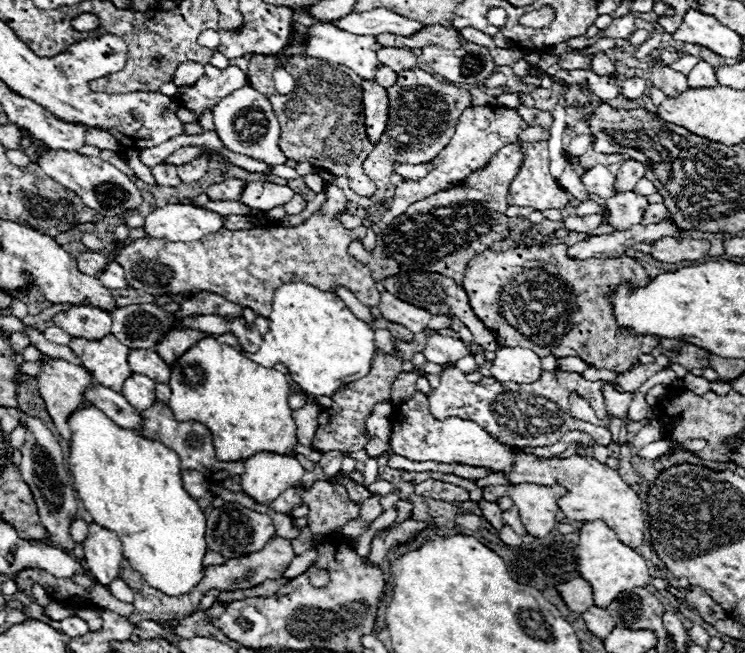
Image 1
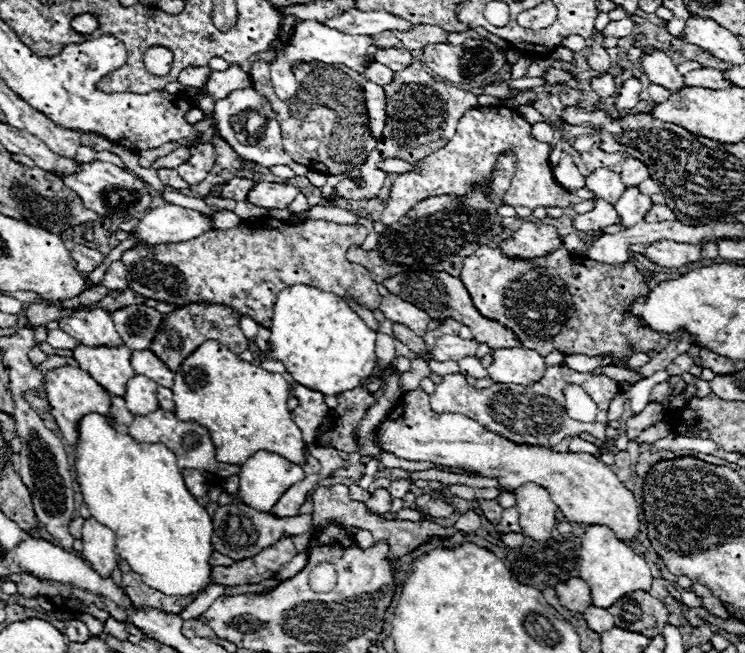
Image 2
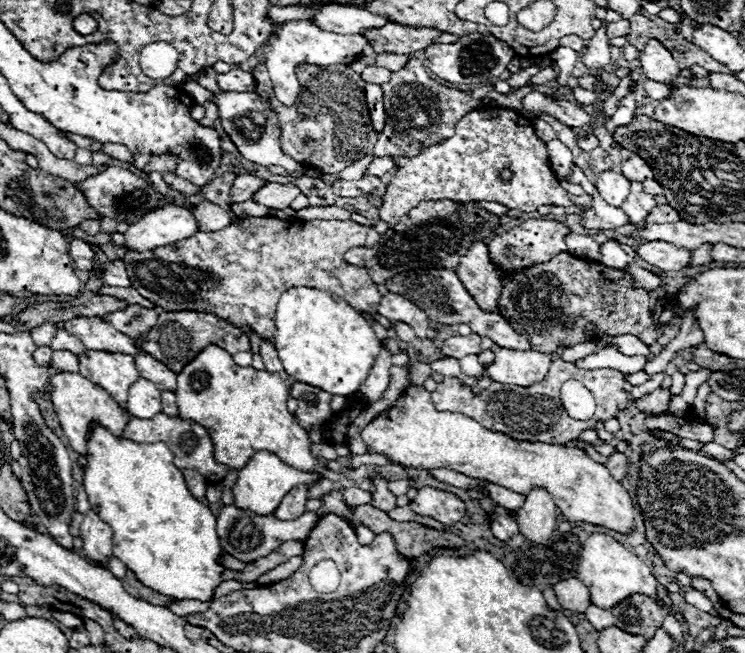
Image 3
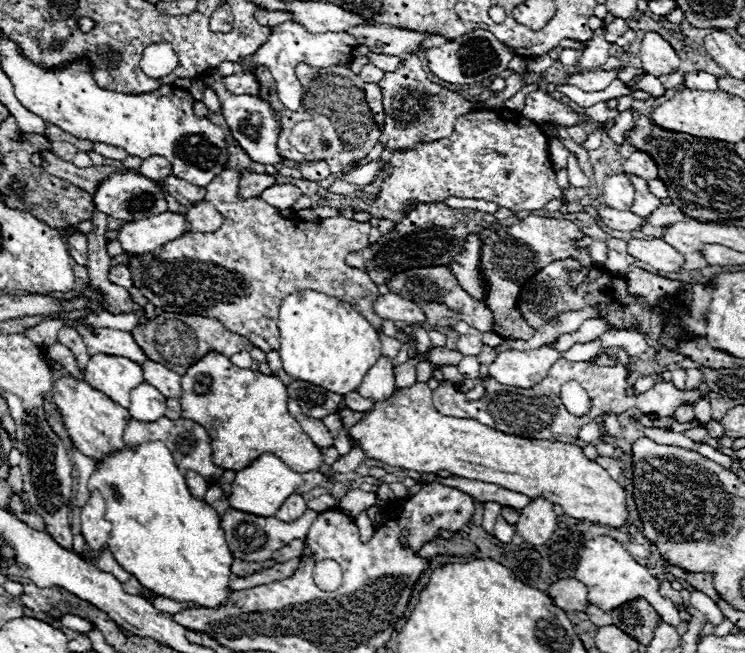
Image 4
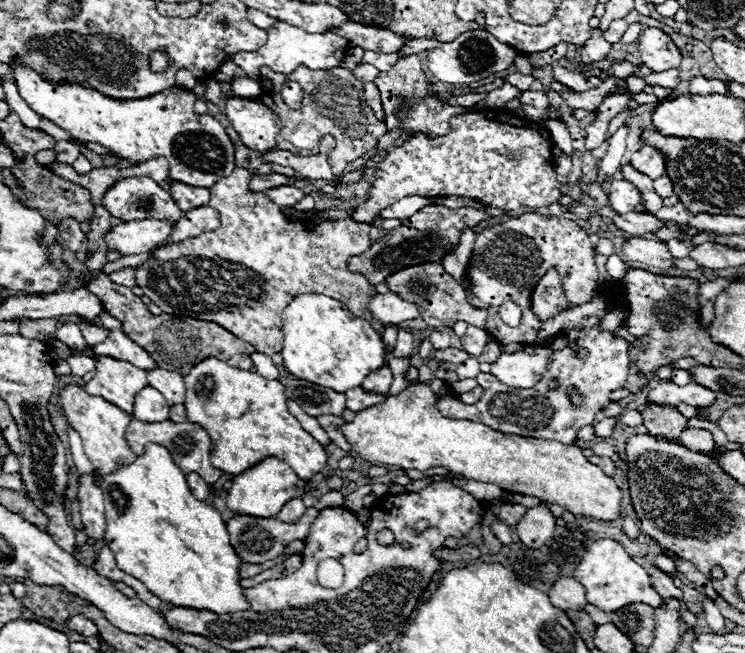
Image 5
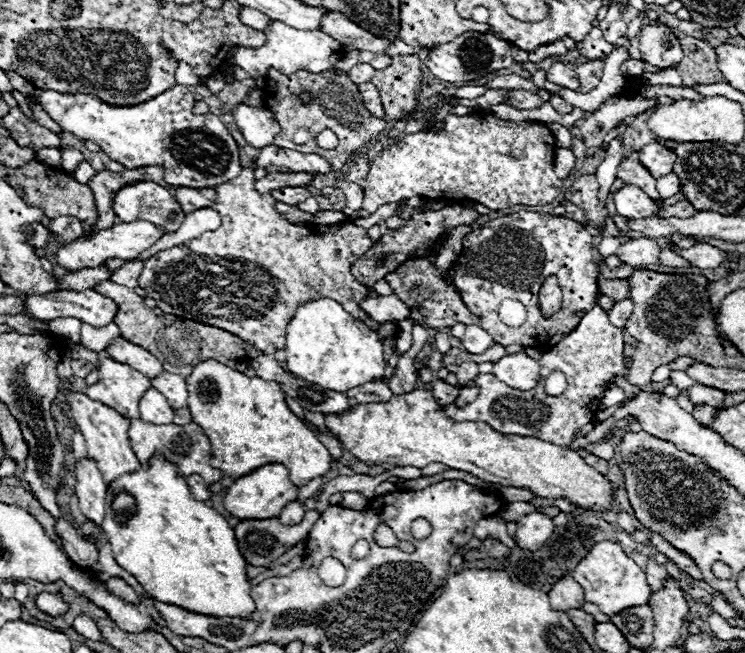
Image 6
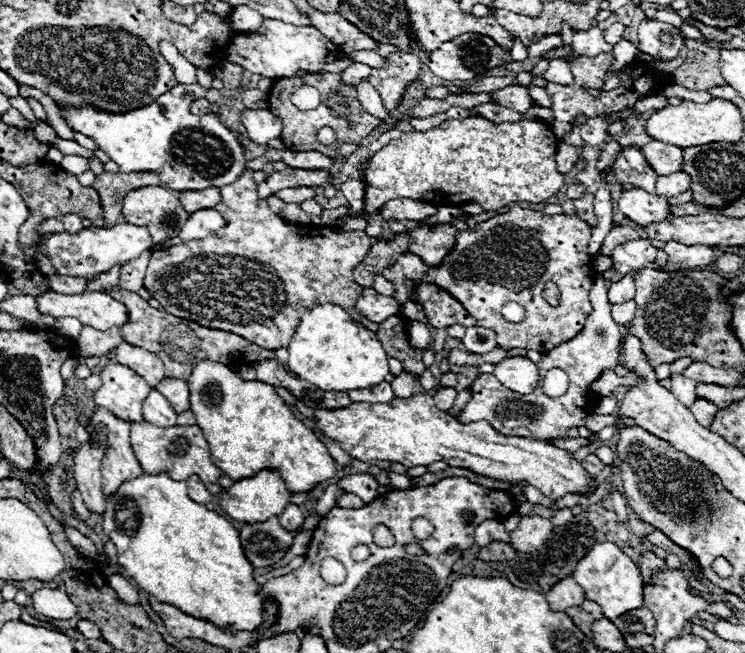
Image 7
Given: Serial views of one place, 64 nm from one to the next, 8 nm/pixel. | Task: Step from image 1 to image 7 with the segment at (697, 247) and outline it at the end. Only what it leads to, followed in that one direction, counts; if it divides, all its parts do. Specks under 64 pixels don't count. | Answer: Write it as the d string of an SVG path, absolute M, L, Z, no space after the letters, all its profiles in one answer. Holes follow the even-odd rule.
M638 238L614 248L614 268L622 274L630 274L634 270L642 270L656 262L658 248L652 246L648 238Z

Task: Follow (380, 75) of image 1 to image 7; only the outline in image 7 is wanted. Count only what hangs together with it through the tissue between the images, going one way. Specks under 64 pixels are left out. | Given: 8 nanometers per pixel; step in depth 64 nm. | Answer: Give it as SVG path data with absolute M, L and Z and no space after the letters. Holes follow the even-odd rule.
M352 64L350 68L346 68L344 72L342 72L342 80L346 82L346 84L360 84L360 80L364 82L364 80L368 80L368 76L370 76L370 72L372 72L372 68L368 66L368 64Z

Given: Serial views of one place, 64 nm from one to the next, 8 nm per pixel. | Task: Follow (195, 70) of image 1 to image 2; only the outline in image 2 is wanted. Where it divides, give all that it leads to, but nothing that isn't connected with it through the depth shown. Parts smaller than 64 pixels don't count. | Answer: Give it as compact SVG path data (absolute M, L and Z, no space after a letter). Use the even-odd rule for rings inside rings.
M200 66L200 68L184 68L184 70L178 74L178 82L180 82L182 86L200 88L202 82L204 82L204 78L208 78L208 72L210 72L210 68L204 68L204 66Z

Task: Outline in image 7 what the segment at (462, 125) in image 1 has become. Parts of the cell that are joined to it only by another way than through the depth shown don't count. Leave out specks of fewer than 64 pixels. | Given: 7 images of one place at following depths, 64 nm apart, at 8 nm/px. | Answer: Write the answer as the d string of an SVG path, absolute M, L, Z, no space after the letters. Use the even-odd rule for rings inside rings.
M468 116L464 120L448 118L440 126L426 132L404 132L372 156L364 180L364 212L374 212L394 198L426 200L432 204L476 202L486 212L500 210L512 202L548 202L564 186L564 174L556 170L556 148L558 140L554 132L540 120L494 124L482 116Z

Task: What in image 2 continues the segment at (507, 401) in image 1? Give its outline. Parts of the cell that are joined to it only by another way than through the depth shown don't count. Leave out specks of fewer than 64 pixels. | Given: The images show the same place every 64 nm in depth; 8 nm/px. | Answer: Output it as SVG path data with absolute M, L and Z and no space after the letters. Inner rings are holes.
M562 364L552 366L544 372L544 378L530 386L518 386L518 384L492 384L490 388L476 390L472 384L464 380L464 374L446 374L442 376L442 384L436 386L436 392L430 396L430 404L434 412L460 412L464 416L472 416L478 424L484 424L490 432L496 432L514 444L544 444L554 446L564 436L580 436L582 432L592 434L596 440L606 442L604 422L608 414L608 404L612 396L620 392L620 386L616 380L610 380L606 376L592 376L590 372L574 372L570 368L564 368ZM572 382L584 382L584 390L590 394L590 398L598 404L598 418L594 424L584 424L578 420L572 420L566 414L566 400L564 400L564 386Z

